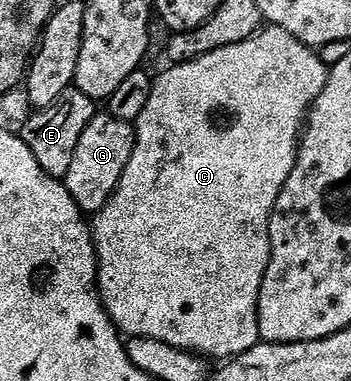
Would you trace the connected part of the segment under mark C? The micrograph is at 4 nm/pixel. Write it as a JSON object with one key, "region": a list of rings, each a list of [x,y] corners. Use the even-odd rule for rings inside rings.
{"region":[[[268,25],[262,26],[261,30],[247,41],[239,41],[239,45],[227,45],[223,49],[215,49],[215,53],[207,53],[186,63],[174,63],[166,68],[161,76],[158,74],[154,78],[151,97],[147,100],[143,113],[139,113],[137,118],[135,124],[137,136],[131,161],[127,161],[127,169],[123,169],[123,177],[119,177],[119,185],[107,201],[107,205],[103,205],[103,209],[96,212],[91,219],[93,248],[97,251],[97,294],[101,297],[105,312],[111,317],[111,321],[122,336],[151,337],[155,341],[167,341],[167,345],[175,345],[179,349],[208,357],[210,360],[213,358],[221,359],[217,361],[232,361],[238,355],[256,347],[261,339],[257,320],[257,302],[259,289],[263,285],[265,270],[271,257],[269,236],[271,213],[275,209],[275,201],[287,177],[291,177],[291,169],[297,160],[299,136],[303,124],[309,108],[327,85],[330,68],[326,67],[314,48],[291,37],[287,29]],[[220,111],[229,114],[230,123],[226,127],[217,124],[216,115]]]}

